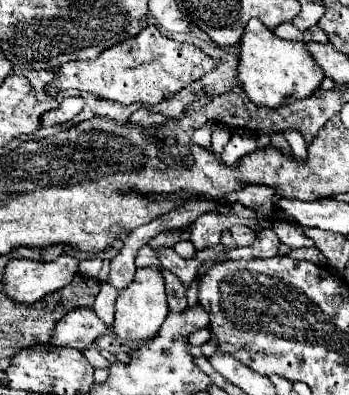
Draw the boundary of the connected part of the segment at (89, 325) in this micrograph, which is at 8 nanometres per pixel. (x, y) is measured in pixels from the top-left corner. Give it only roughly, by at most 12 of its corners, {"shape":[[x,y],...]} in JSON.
{"shape":[[88,307],[66,313],[50,345],[84,351],[106,333]]}

